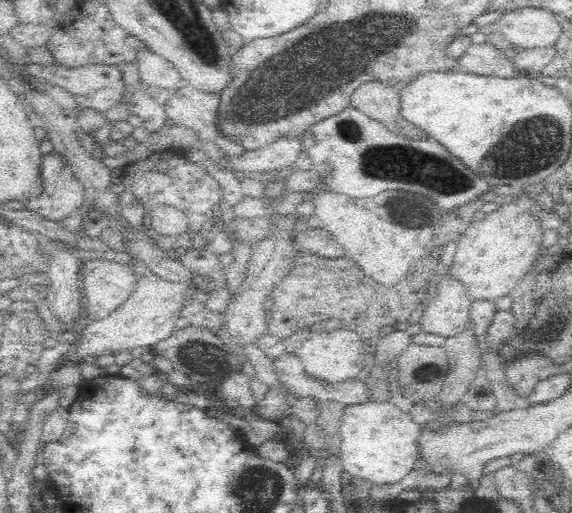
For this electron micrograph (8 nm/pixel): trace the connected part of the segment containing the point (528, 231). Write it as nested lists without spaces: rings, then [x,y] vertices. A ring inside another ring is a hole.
[[[521,194],[512,203],[503,202],[496,207],[500,210],[474,222],[459,237],[456,254],[446,276],[464,284],[470,300],[496,300],[506,296],[540,254],[538,248],[542,248],[542,230],[536,222],[536,216],[528,213],[532,204],[534,199],[529,194]],[[528,224],[534,228],[529,228]]]

